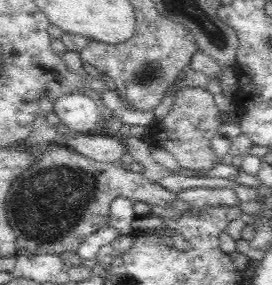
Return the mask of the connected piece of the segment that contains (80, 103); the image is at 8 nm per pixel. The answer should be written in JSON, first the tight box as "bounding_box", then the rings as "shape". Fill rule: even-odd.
{"bounding_box":[54,92,100,134],"shape":[[[82,92],[67,93],[54,99],[54,111],[71,131],[91,134],[100,111],[97,103]]]}

